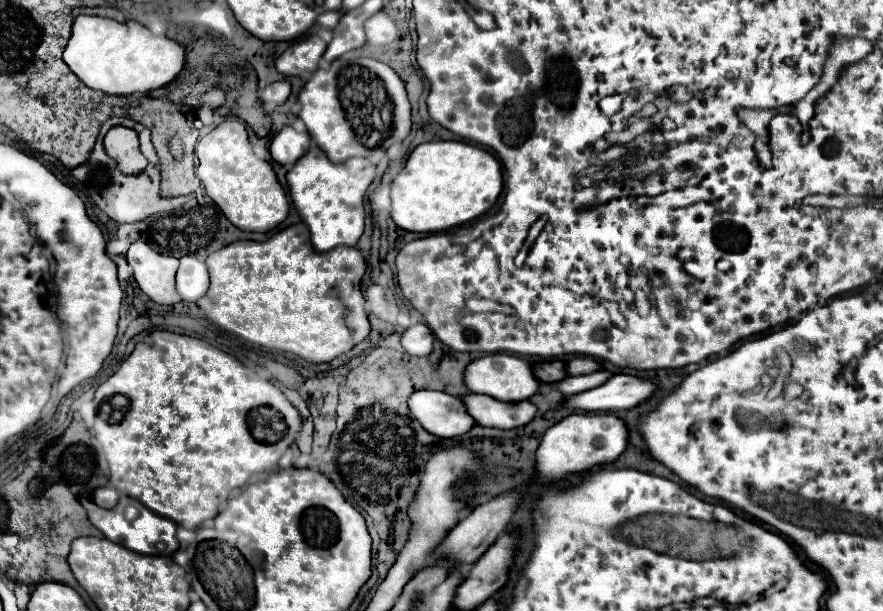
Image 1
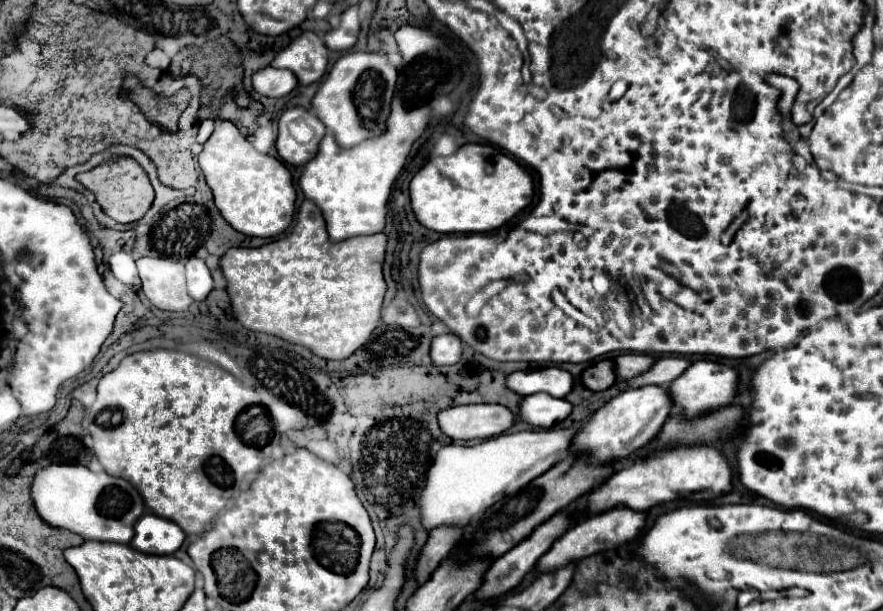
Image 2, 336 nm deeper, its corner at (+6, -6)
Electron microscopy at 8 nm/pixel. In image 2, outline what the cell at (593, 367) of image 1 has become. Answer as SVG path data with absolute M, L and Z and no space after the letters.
M623 354L615 360L615 364L617 376L623 380L631 380L645 374L655 364L655 358L649 354Z

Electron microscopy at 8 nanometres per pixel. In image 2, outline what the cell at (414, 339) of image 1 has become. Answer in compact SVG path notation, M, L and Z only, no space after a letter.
M455 334L435 336L431 342L431 360L435 366L457 364L463 354L463 342Z

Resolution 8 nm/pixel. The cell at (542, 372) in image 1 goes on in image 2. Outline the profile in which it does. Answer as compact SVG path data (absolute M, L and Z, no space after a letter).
M601 360L601 362L597 362L595 366L591 366L591 368L587 368L583 372L581 380L591 390L607 390L617 380L615 362L613 360Z

